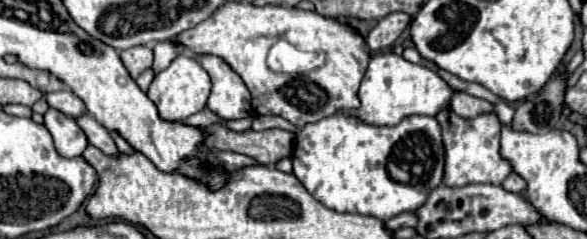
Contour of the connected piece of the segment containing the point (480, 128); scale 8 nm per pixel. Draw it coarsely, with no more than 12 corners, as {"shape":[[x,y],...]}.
{"shape":[[449,110],[443,128],[447,186],[503,184],[495,114],[463,120]]}

